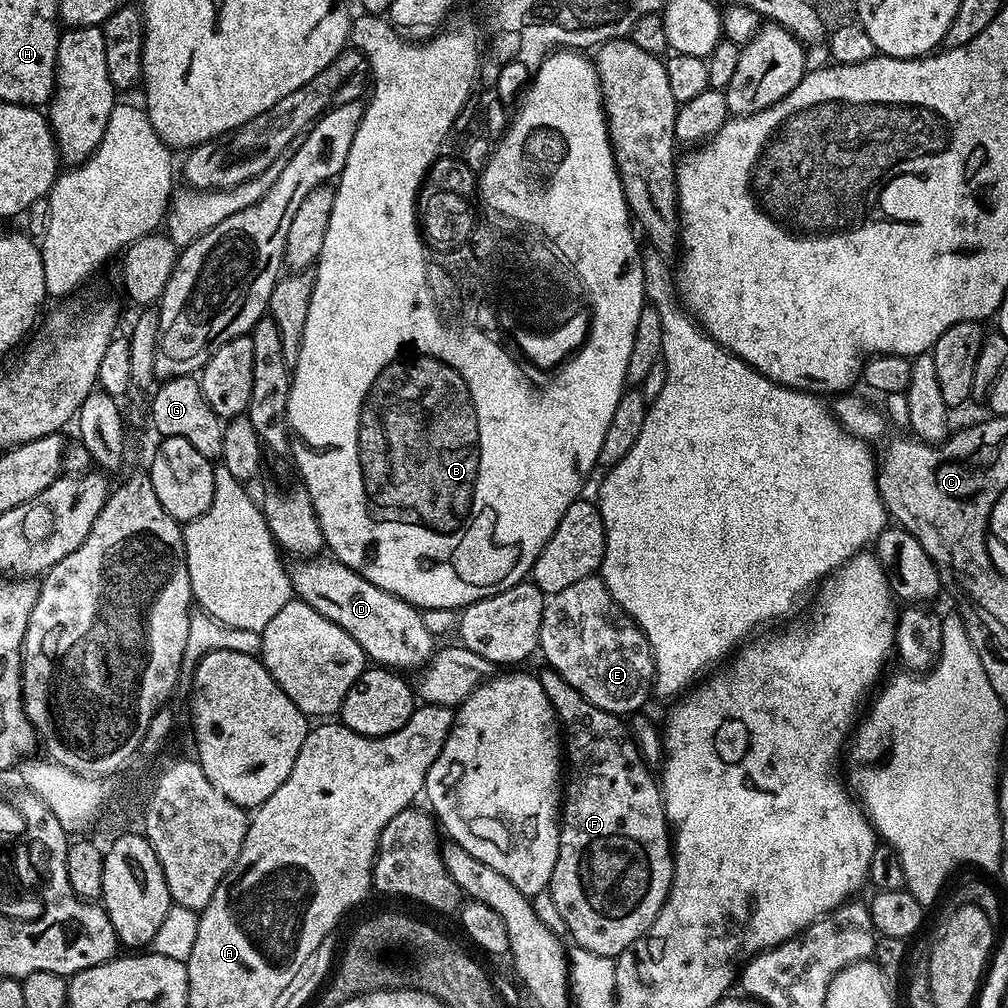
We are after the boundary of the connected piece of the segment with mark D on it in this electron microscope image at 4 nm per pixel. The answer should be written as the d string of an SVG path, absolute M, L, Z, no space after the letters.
M314 558L301 563L304 565L294 572L293 593L318 610L318 614L342 626L342 630L346 630L346 634L362 646L365 657L373 665L389 670L423 669L434 655L434 637L426 626L422 626L420 612L399 596L391 596L335 559L322 559Z

